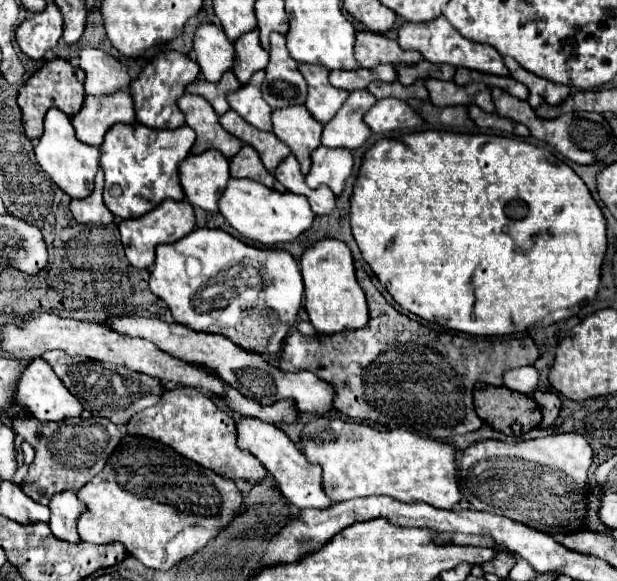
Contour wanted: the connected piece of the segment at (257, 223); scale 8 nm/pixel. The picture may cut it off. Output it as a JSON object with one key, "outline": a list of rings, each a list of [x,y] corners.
{"outline":[[[230,179],[218,201],[218,207],[220,207],[220,213],[226,217],[226,221],[242,237],[246,237],[258,245],[266,245],[266,247],[274,247],[274,245],[296,239],[306,229],[310,229],[310,225],[314,221],[310,203],[308,203],[308,199],[304,199],[304,195],[296,195],[290,191],[278,193],[252,179],[250,181],[248,179]]]}

